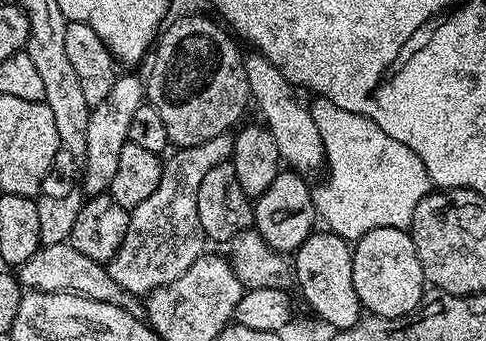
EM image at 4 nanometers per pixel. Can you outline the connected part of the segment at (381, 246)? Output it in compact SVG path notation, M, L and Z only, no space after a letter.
M401 227L372 229L356 240L352 250L352 281L369 314L399 319L418 308L428 284L409 230Z

